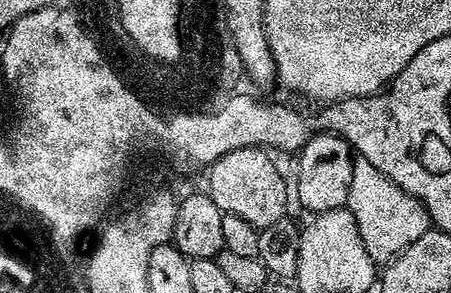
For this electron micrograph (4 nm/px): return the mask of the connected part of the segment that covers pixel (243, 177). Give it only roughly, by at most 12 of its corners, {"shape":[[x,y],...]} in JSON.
{"shape":[[258,146],[207,167],[206,193],[263,228],[285,217],[290,186]]}

